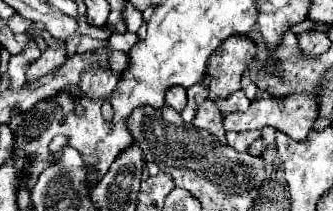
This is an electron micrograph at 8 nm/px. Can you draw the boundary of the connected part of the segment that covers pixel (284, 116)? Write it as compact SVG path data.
M287 95L285 103L277 101L275 97L269 99L253 99L251 107L245 113L229 113L223 119L225 131L249 131L249 129L261 129L265 125L271 125L275 129L285 131L289 137L301 141L307 137L307 133L311 131L313 121L317 119L317 101L313 95Z

